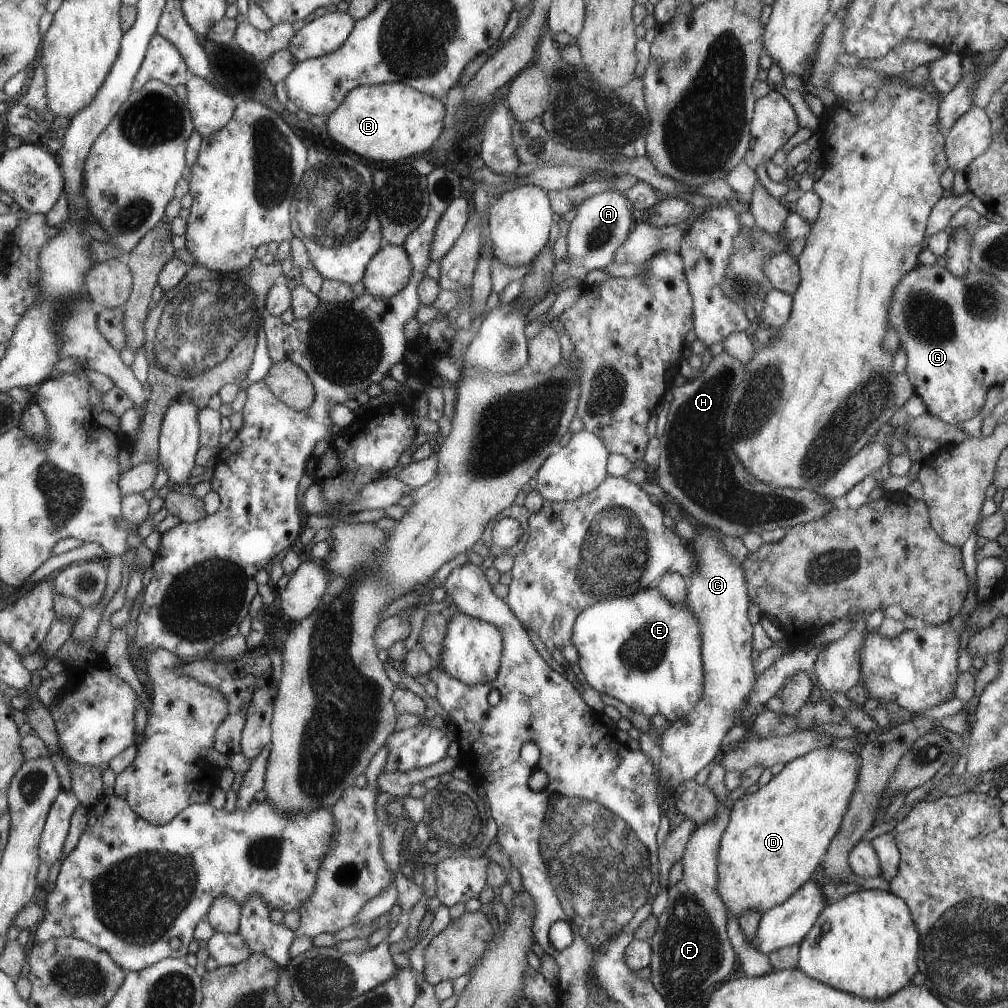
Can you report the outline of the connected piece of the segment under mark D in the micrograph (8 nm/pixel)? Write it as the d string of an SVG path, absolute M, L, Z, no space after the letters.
M832 747L814 749L807 752L804 756L799 756L791 760L784 766L784 769L779 774L774 775L770 781L766 785L760 787L757 792L751 795L744 795L733 804L731 822L728 823L727 830L724 831L723 834L722 843L719 846L719 880L718 884L716 884L716 888L718 888L718 892L724 901L724 906L728 906L728 918L730 918L730 916L740 918L740 916L746 914L748 910L756 910L756 912L764 914L764 912L770 911L771 908L786 902L786 900L790 899L800 887L806 884L808 880L812 879L814 872L822 867L821 863L827 854L828 847L843 824L844 816L847 814L851 804L852 794L854 794L856 789L859 772L860 757L854 752L838 750L838 748Z

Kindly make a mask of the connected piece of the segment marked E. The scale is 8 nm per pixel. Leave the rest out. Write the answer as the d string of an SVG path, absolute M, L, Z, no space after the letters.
M658 587L640 590L632 596L620 596L612 600L600 600L580 612L575 621L571 644L578 653L578 666L587 684L599 693L608 694L627 704L630 710L653 717L663 714L670 723L690 714L706 686L706 670L703 668L703 633L696 612L687 602L672 602L662 596Z

